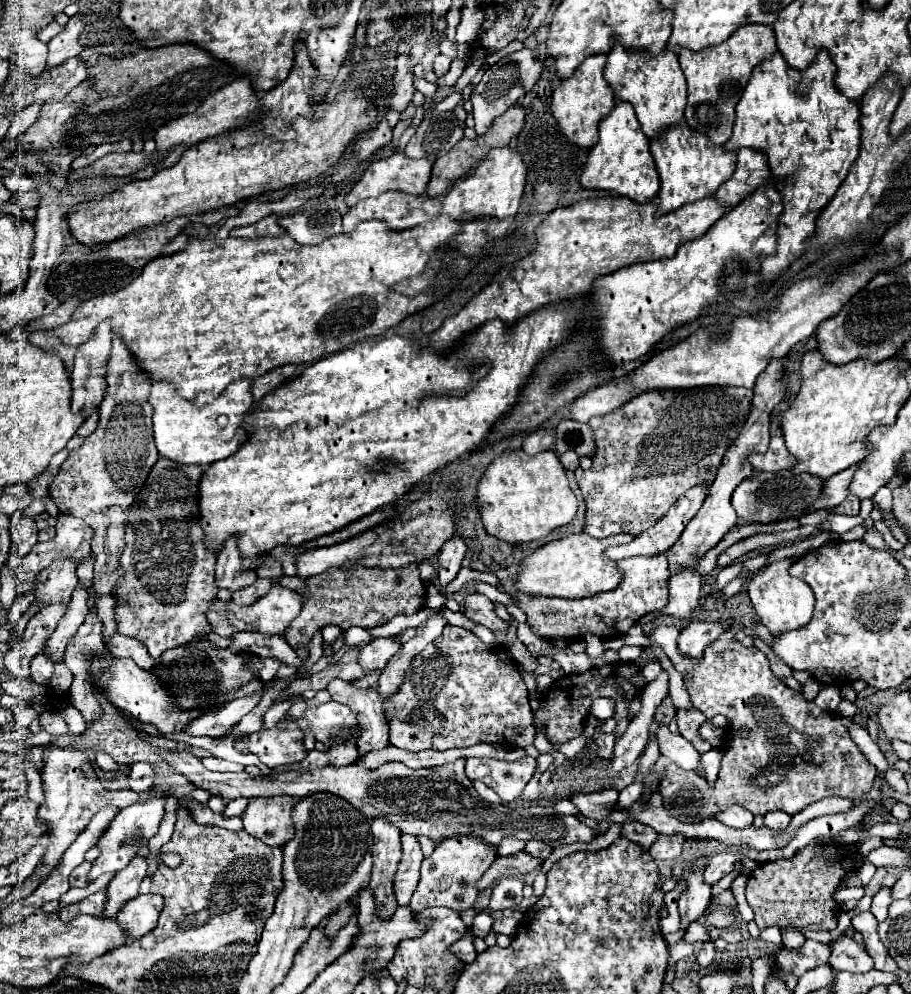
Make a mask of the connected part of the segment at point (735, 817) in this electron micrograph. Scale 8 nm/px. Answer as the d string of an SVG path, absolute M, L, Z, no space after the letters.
M731 806L729 810L723 810L717 820L731 828L747 828L753 824L753 814L749 814L749 810L743 810L741 806Z

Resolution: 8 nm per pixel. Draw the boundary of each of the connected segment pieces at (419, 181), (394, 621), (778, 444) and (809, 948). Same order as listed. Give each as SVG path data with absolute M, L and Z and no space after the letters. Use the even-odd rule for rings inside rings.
M393 154L389 158L383 158L379 164L369 164L369 168L363 172L361 180L351 188L351 192L345 194L345 204L349 208L353 208L357 202L361 202L365 198L375 198L375 196L379 196L383 192L389 192L389 190L401 190L405 194L421 196L427 190L429 176L431 176L431 166L433 166L433 162L429 158L413 160L413 158L405 158L405 154Z
M431 608L417 610L417 612L411 614L411 616L407 616L407 614L397 614L397 616L391 618L387 624L369 628L369 632L373 634L373 638L381 638L381 636L395 636L395 634L401 634L403 630L407 630L407 628L417 628L421 622L425 622L425 618L427 618L429 614L433 614Z
M773 436L767 454L751 454L751 464L755 470L761 472L779 472L779 470L789 470L797 464L797 458L789 454L785 440L781 436Z
M807 940L801 950L793 950L793 952L781 950L775 954L779 962L779 974L775 976L785 978L787 972L795 972L795 976L801 976L811 968L827 964L829 956L831 956L831 948L827 944L817 940Z

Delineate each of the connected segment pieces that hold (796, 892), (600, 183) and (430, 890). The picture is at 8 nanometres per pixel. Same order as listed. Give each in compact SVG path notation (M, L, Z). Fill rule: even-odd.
M811 840L803 850L799 850L793 858L785 860L779 858L775 862L765 862L759 864L747 880L747 904L753 908L755 912L755 922L761 930L769 928L769 926L777 926L777 928L787 928L787 926L801 926L801 928L809 928L809 930L833 930L837 928L837 902L833 898L835 890L841 886L845 878L853 873L855 862L859 852L853 848L841 848L839 840ZM831 858L836 858L836 865L829 862Z
M617 102L607 118L599 124L599 142L589 150L581 186L587 190L607 190L613 196L625 196L633 202L651 202L659 192L659 176L649 150L649 138L643 134L633 108L627 102Z
M451 836L439 842L429 858L423 860L421 866L421 880L410 900L409 907L414 912L423 912L433 906L447 906L451 910L463 912L473 906L479 896L475 882L483 876L483 872L493 864L497 858L497 848L489 842L469 836Z

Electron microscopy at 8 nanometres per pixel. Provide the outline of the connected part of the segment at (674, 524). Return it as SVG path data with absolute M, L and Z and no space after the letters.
M699 484L693 486L669 508L669 512L653 528L635 536L629 544L611 546L607 550L607 558L623 560L629 556L653 556L667 552L679 540L681 532L685 530L689 520L697 514L705 498L707 498L707 488Z

